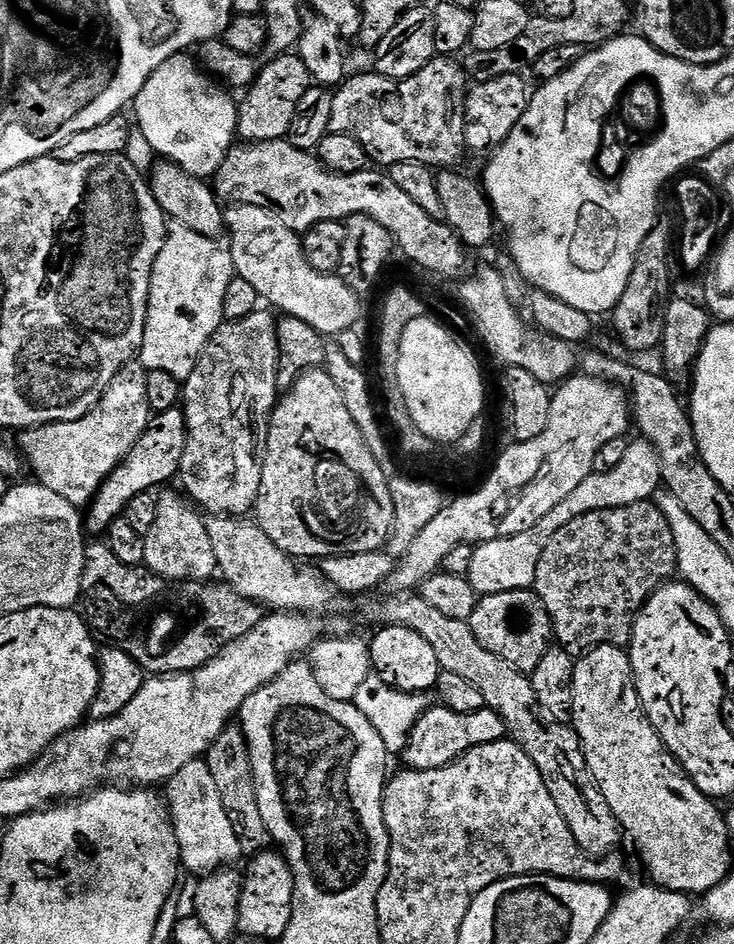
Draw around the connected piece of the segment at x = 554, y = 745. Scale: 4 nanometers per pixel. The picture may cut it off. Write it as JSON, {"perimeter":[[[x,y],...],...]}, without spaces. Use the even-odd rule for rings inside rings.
{"perimeter":[[[388,594],[385,600],[372,600],[364,608],[364,616],[375,626],[406,626],[406,630],[422,634],[433,648],[443,671],[459,674],[466,678],[466,682],[478,686],[485,705],[497,712],[508,727],[508,736],[525,752],[530,762],[538,766],[538,774],[542,774],[542,782],[546,782],[554,806],[562,810],[562,818],[566,820],[566,826],[570,826],[570,834],[574,834],[574,842],[580,851],[593,858],[603,858],[617,851],[620,836],[622,840],[621,826],[606,798],[602,798],[596,779],[590,774],[576,729],[554,719],[540,705],[532,681],[525,673],[498,658],[498,654],[490,654],[490,650],[474,638],[474,630],[467,620],[444,617],[418,594]]]}

